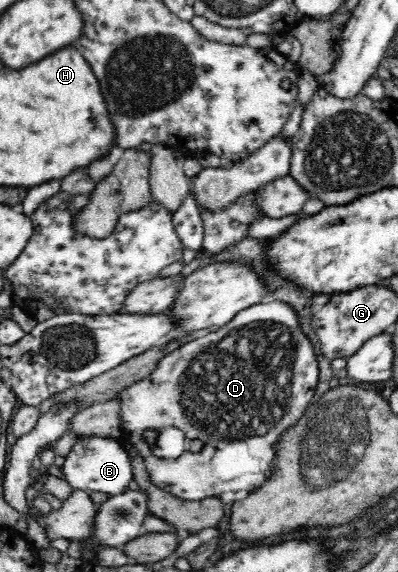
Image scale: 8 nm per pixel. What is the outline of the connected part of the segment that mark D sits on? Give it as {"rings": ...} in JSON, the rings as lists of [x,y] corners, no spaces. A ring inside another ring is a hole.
{"rings":[[[282,300],[254,304],[238,312],[217,332],[177,347],[159,361],[158,367],[147,378],[119,393],[124,439],[139,450],[153,484],[180,499],[203,500],[209,496],[219,496],[227,490],[251,492],[263,486],[273,474],[273,444],[279,440],[281,432],[291,428],[304,416],[315,400],[319,377],[318,357],[313,343],[303,332],[296,310]],[[167,427],[179,428],[187,440],[201,440],[202,448],[195,453],[186,449],[175,459],[153,458],[146,432],[155,429],[159,433]]]}

